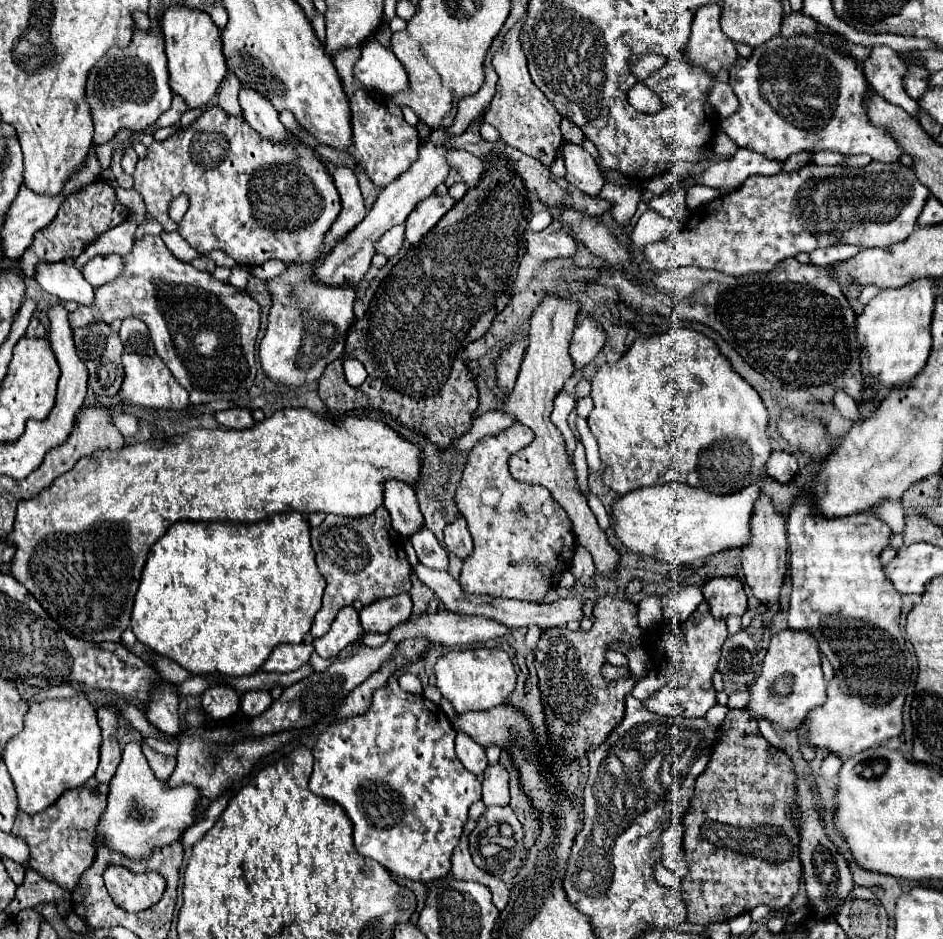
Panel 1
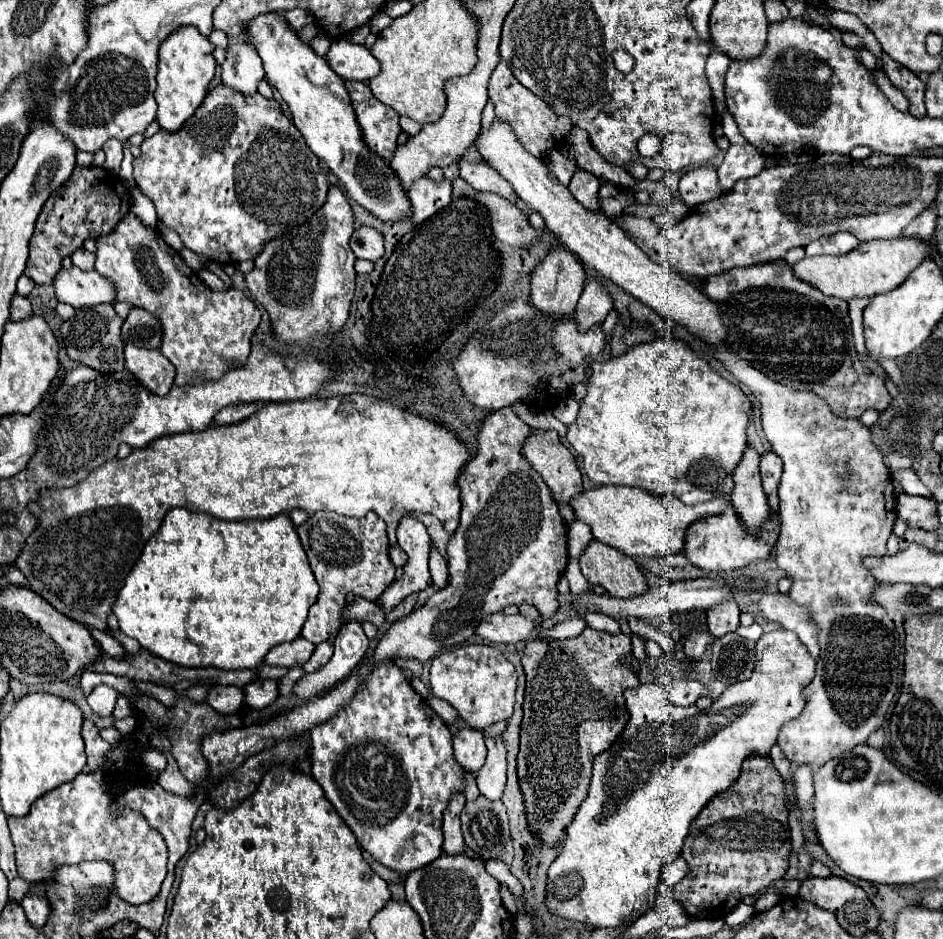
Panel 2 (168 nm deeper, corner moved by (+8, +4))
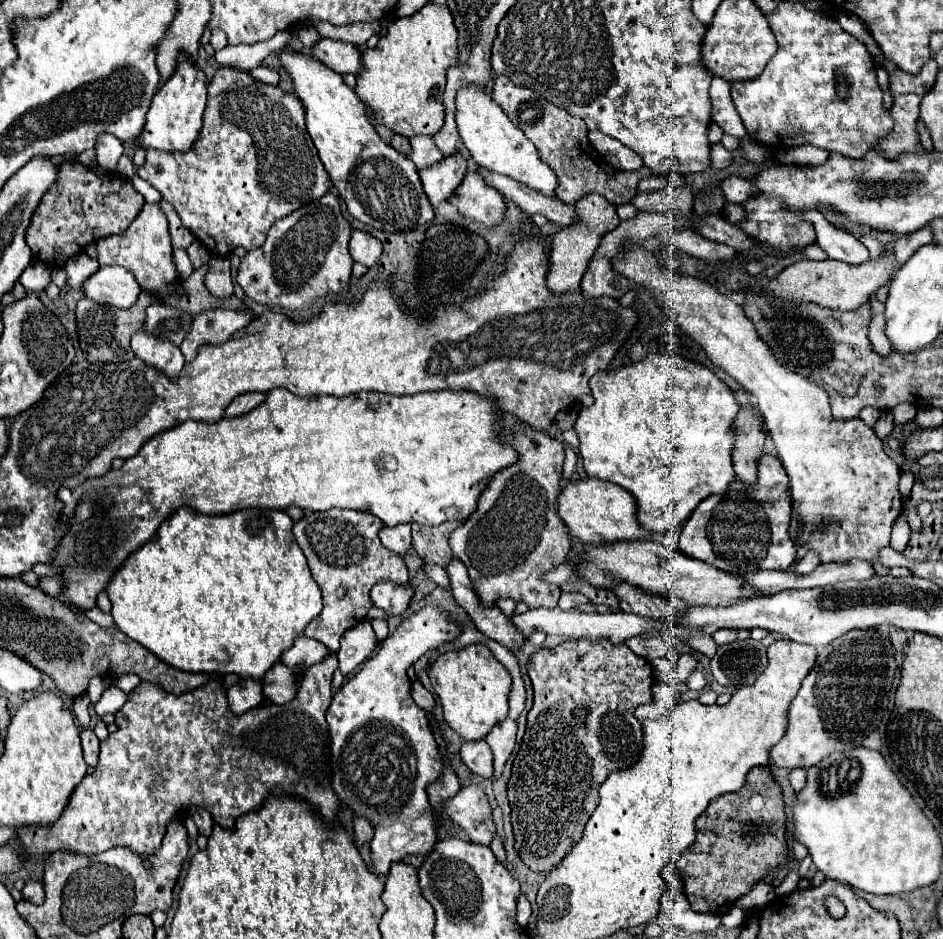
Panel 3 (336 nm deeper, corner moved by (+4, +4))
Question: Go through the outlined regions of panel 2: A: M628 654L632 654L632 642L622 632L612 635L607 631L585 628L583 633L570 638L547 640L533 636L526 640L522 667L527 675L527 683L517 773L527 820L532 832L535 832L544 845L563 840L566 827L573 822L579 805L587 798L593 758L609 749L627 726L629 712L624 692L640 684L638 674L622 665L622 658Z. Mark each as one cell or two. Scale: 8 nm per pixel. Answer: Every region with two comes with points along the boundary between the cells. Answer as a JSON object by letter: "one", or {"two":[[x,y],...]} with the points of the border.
{"A":"one"}

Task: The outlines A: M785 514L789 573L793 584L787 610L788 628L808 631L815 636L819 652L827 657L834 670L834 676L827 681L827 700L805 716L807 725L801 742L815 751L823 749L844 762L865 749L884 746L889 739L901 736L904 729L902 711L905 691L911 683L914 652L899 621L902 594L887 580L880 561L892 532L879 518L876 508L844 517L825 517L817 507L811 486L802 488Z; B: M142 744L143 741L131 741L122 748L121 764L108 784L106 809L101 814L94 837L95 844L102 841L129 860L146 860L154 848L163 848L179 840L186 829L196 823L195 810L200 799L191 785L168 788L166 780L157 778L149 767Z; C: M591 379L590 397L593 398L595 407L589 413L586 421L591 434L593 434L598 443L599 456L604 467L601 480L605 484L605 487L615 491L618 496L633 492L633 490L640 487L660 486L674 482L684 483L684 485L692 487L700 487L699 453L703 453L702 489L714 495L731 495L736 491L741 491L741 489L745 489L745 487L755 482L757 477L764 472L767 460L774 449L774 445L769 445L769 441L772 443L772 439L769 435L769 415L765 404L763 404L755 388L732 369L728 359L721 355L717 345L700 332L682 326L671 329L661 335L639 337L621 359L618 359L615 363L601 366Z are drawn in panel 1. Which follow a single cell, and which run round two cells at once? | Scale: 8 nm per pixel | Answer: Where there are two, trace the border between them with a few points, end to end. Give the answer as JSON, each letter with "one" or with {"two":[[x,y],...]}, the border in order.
{"A":"one","B":"one","C":"one"}

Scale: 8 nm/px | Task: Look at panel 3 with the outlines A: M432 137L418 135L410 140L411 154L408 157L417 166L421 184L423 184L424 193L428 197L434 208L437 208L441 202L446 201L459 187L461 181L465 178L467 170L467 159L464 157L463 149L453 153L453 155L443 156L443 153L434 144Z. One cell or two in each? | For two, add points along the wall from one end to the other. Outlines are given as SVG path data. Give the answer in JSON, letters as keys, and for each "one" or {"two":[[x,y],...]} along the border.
{"A":{"two":[[444,156],[437,162],[418,170]]}}

